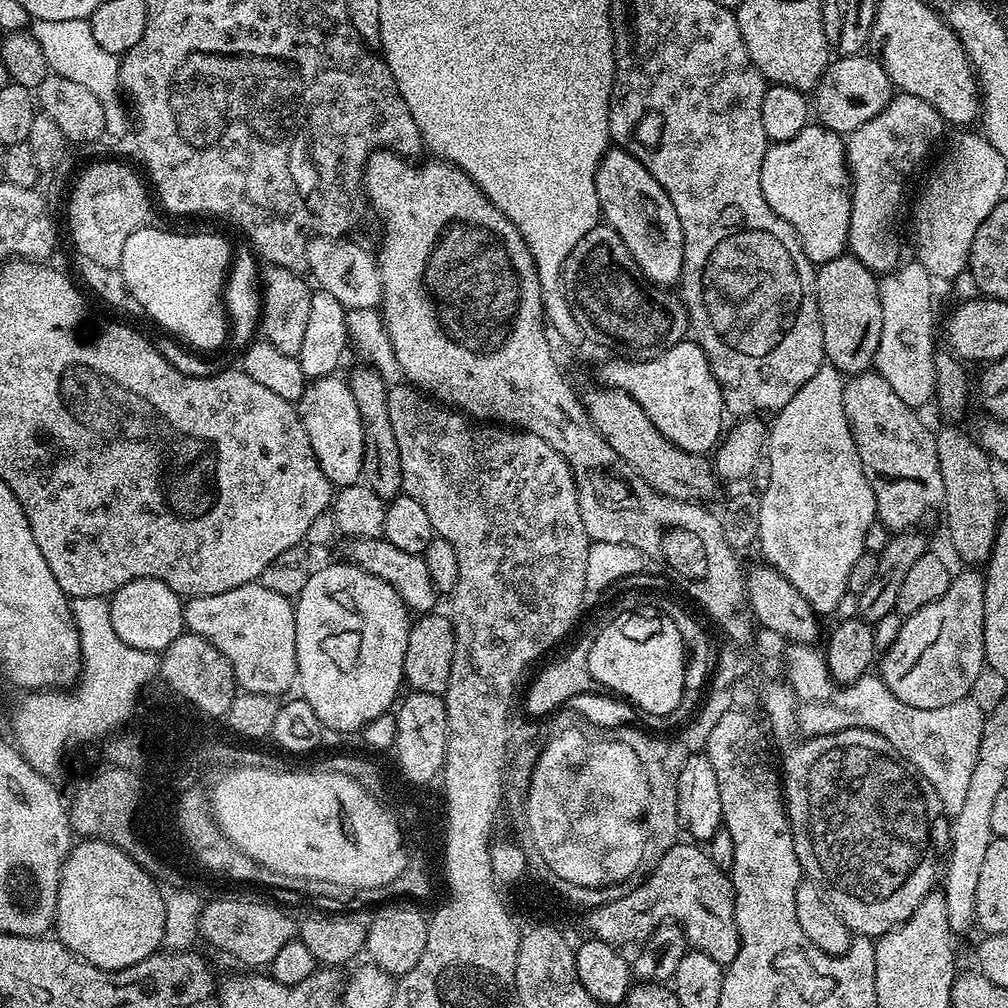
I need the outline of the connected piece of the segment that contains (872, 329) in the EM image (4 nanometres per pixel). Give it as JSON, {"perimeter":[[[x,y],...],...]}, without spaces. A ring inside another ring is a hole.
{"perimeter":[[[845,254],[819,265],[816,274],[816,301],[822,322],[825,361],[838,369],[841,375],[853,376],[867,371],[874,361],[882,330],[882,308],[877,275],[856,256]]]}

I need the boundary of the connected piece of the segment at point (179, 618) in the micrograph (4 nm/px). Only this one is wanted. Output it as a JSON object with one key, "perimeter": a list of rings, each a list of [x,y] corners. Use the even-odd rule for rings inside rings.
{"perimeter":[[[138,578],[134,582],[126,582],[108,600],[110,606],[110,626],[118,633],[118,638],[126,642],[126,646],[134,646],[143,652],[163,653],[164,649],[185,631],[185,601],[166,582],[154,578]]]}

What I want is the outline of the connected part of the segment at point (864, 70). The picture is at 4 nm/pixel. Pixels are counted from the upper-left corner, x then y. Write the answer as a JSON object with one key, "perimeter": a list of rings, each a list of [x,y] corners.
{"perimeter":[[[875,55],[841,56],[829,63],[828,69],[816,83],[814,116],[830,131],[847,134],[858,130],[862,122],[870,122],[874,114],[878,114],[892,101],[893,95],[892,80]]]}

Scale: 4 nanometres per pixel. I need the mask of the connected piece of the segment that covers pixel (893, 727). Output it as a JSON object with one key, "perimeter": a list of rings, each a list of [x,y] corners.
{"perimeter":[[[789,643],[782,655],[786,683],[796,695],[796,728],[805,737],[821,736],[822,734],[834,734],[838,730],[850,730],[861,728],[862,730],[874,730],[874,734],[882,734],[890,746],[910,766],[914,766],[934,786],[938,798],[942,802],[944,811],[949,817],[958,815],[962,810],[966,793],[970,786],[970,777],[974,775],[974,765],[978,763],[978,750],[982,742],[982,730],[984,729],[985,709],[980,709],[980,704],[975,698],[967,698],[953,702],[950,706],[938,709],[919,709],[900,702],[884,685],[879,675],[869,674],[853,684],[837,684],[833,680],[828,661],[823,655],[815,652],[812,644]]]}

